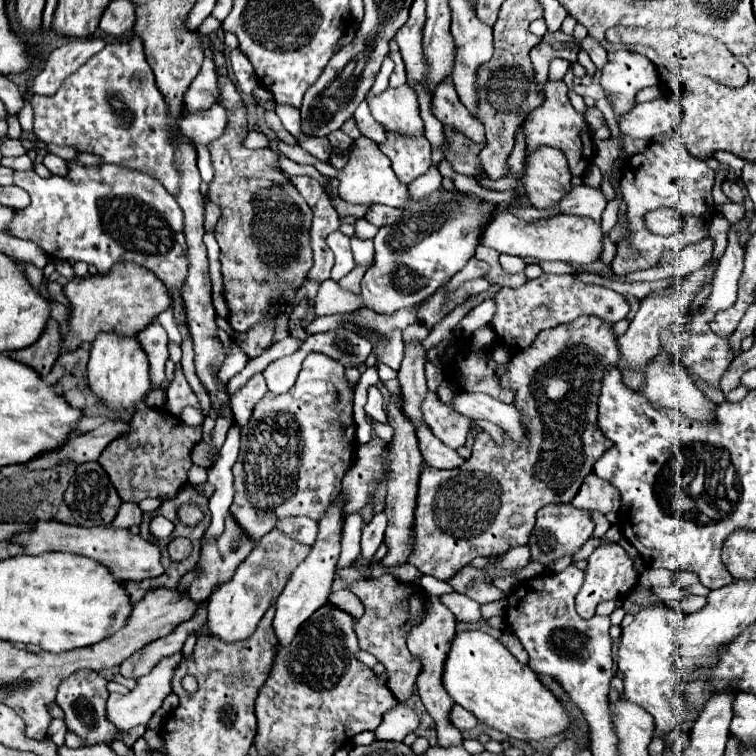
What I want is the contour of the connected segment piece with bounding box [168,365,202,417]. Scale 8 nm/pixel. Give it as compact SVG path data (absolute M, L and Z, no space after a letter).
M176 365L174 369L174 379L170 383L170 389L168 389L168 411L172 415L180 415L180 411L184 407L194 407L194 409L202 409L200 407L200 399L194 395L192 387L188 385L186 377L184 377L184 371L182 371L182 365Z

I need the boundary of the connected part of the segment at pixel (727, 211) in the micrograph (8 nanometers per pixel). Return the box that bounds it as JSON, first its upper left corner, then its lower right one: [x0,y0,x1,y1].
[720,203,744,225]

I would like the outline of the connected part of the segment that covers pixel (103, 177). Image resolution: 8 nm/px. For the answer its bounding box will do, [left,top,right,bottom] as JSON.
[8,161,188,301]

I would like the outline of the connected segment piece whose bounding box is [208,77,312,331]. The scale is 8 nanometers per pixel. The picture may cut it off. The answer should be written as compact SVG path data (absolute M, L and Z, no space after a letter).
M220 77L220 89L222 95L218 103L228 111L228 127L226 133L210 145L216 173L208 197L222 211L216 225L216 241L220 245L224 299L230 311L228 321L232 329L248 331L252 325L270 317L264 309L272 307L272 297L284 297L274 317L292 309L296 293L312 267L312 209L308 209L300 191L280 169L276 151L244 147L244 139L248 137L248 111L236 85L228 77Z

